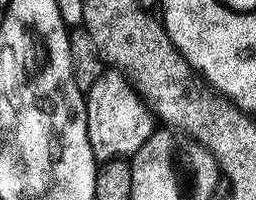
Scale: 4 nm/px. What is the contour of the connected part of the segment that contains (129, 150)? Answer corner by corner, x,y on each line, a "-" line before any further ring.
106,72
91,88
88,103
90,144
98,159
129,160
153,138
155,115
125,75

